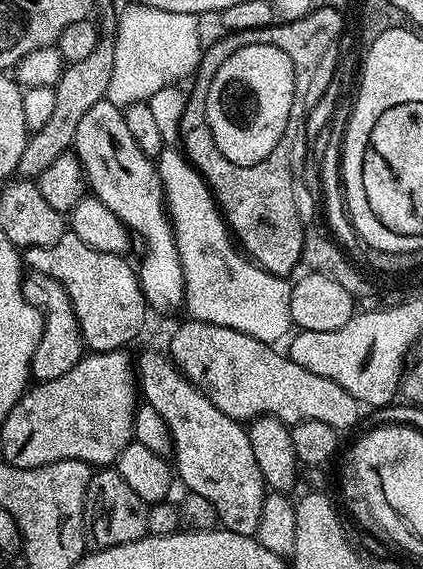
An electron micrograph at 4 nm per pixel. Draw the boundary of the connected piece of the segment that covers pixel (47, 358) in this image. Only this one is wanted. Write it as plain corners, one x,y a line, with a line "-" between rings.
27,272
22,278
22,293
33,305
42,310
42,334
40,343
36,343
36,351
32,355
30,376
35,382
60,379
76,367
78,360
84,356
82,332
76,319
76,311
60,283
43,273

